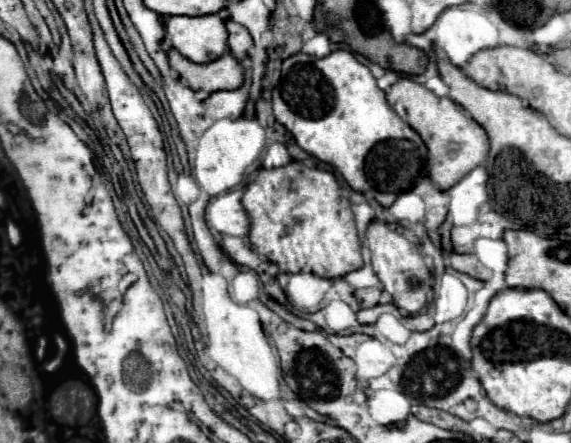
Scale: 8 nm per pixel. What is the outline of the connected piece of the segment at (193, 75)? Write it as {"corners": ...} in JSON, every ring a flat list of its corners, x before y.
{"corners":[[168,51,170,67,194,89,194,91,222,91,222,89,238,89,244,81,244,71,240,63,230,55,224,53,218,61,198,65,190,59,182,57,178,51]]}

